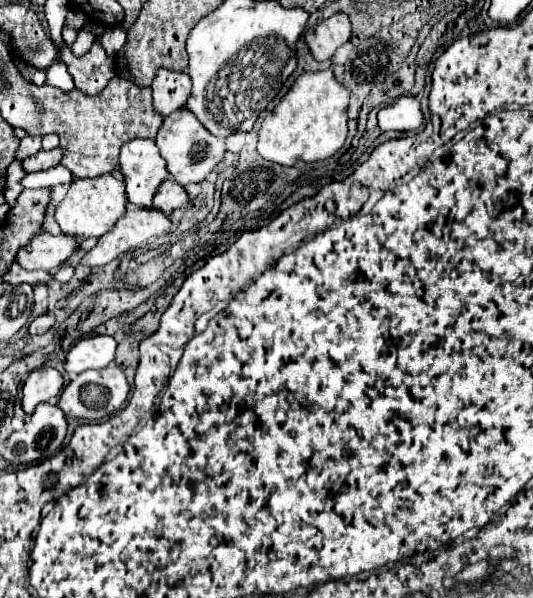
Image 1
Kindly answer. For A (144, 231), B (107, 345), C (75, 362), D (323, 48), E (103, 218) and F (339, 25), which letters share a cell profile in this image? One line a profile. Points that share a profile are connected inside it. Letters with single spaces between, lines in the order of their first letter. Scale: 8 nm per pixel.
A
B C
D F
E

